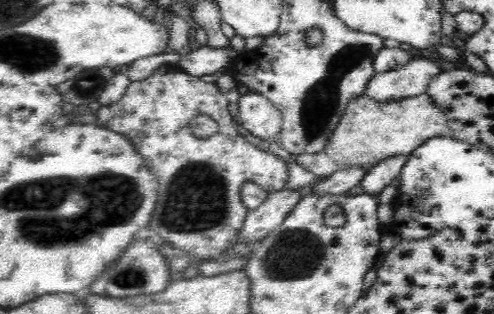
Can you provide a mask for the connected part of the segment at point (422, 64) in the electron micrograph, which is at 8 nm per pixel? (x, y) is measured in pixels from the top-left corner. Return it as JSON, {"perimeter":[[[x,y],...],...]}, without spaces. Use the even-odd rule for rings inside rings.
{"perimeter":[[[412,58],[397,69],[376,73],[366,85],[364,95],[379,102],[393,102],[405,97],[426,94],[434,77],[442,73],[438,62],[430,58]]]}

